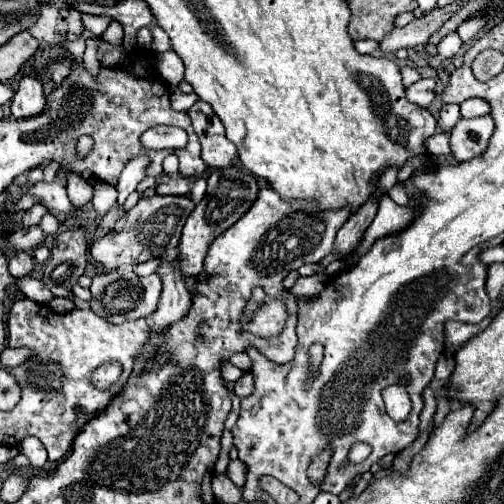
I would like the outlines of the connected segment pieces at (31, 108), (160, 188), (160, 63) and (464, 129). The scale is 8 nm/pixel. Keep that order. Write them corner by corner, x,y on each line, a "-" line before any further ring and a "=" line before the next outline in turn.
23,76
19,82
19,88
11,100
11,114
13,118
27,118
37,116
43,112
45,106
45,94
43,86
35,76
=
175,176
175,178
171,178
167,184
157,184
155,192
157,192
157,194
183,196
183,194
189,192
189,182
187,182
187,178
183,178
183,176
=
173,50
159,54
155,60
155,68
157,68
159,76
163,76
163,80
167,80
169,86
179,86
185,80
183,60
=
479,116
471,120
461,118
449,136
451,154
459,160
469,160
479,156
487,148
493,130
495,122
491,116

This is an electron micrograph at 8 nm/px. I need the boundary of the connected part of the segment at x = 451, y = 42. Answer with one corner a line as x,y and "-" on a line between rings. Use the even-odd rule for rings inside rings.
451,32
451,34
447,34
437,45
437,51
445,58
452,58
459,52
462,44
457,32
-
443,48
445,48
445,50
443,50

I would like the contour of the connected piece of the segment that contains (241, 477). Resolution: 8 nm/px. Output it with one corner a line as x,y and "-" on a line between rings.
231,460
229,462
229,466
227,466
227,472
225,472
225,476
229,476
239,488
245,484
245,476
247,476
247,468
245,468
245,464
241,462
241,460

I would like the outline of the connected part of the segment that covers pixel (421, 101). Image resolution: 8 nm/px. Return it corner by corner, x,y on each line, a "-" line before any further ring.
421,78
421,80
417,80
415,84
411,84
405,90
405,96
407,96
409,102
427,108
433,102
433,98
435,98
435,78
427,78
427,80

